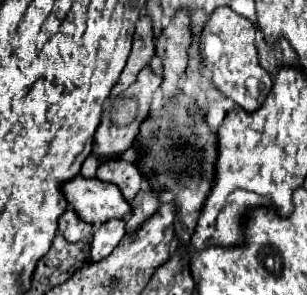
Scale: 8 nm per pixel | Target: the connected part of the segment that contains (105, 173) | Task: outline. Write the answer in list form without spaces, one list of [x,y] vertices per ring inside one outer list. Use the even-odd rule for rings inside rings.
[[[108,159],[108,161],[100,163],[96,177],[100,181],[118,185],[118,189],[122,191],[126,201],[132,201],[136,197],[138,189],[142,189],[142,175],[140,175],[138,167],[128,161],[122,161],[122,159]]]

